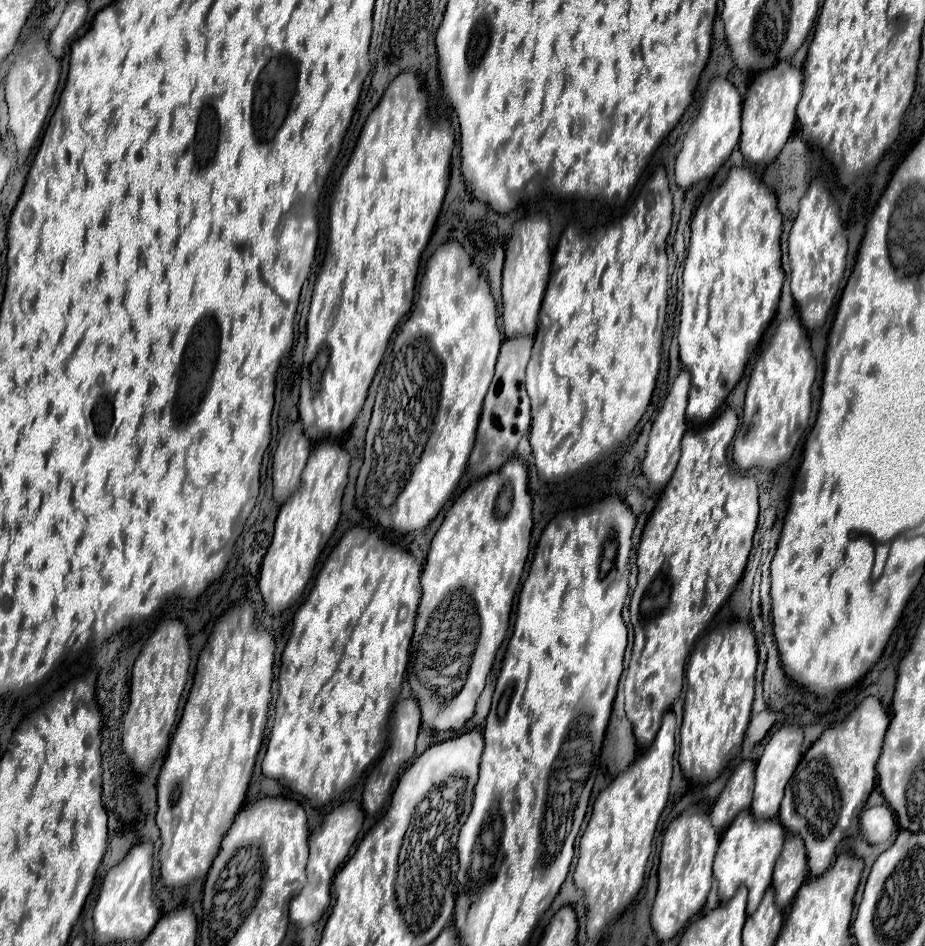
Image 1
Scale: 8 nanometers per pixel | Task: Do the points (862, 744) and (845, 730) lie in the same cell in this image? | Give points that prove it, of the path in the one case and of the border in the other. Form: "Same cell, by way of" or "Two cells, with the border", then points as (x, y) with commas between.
Same cell, by way of (854, 739)

